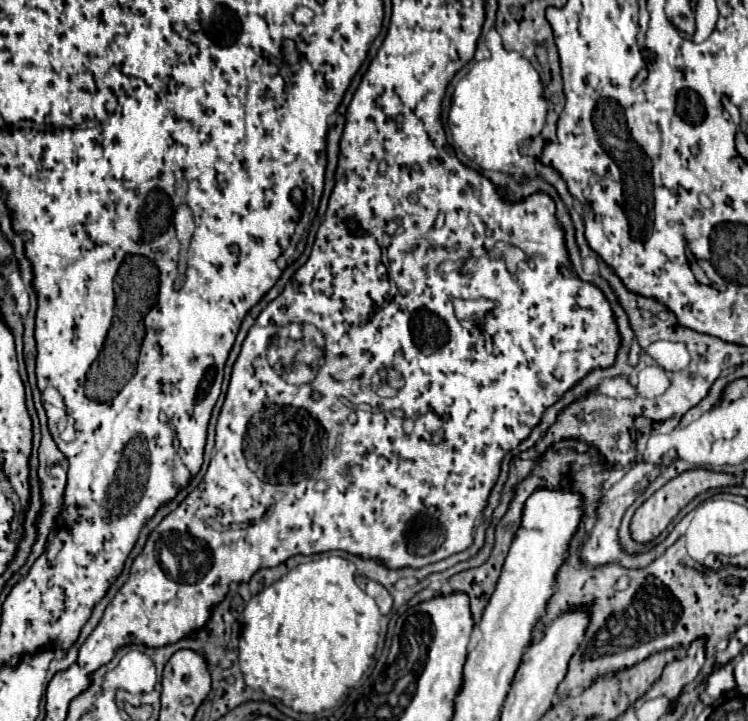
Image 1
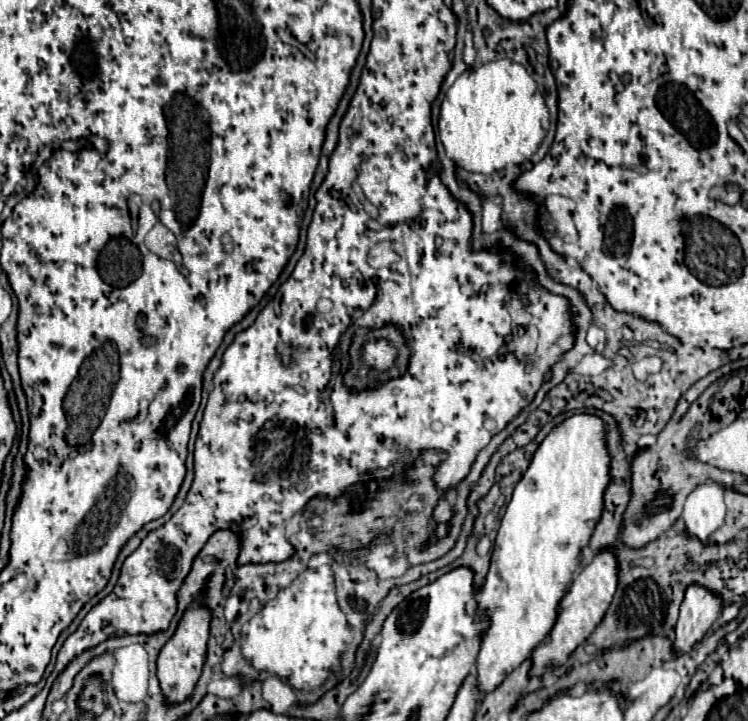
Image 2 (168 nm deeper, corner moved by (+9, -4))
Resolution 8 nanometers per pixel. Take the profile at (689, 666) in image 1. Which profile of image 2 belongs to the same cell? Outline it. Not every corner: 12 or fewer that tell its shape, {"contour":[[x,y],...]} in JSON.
{"contour":[[689,586],[675,626],[675,656],[709,632],[721,598]]}

